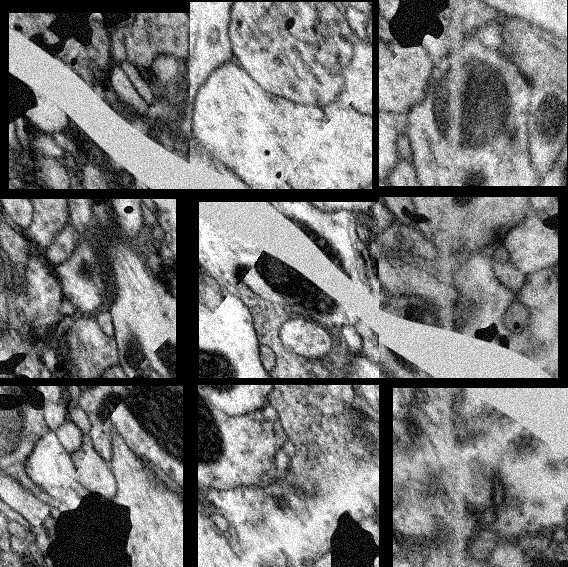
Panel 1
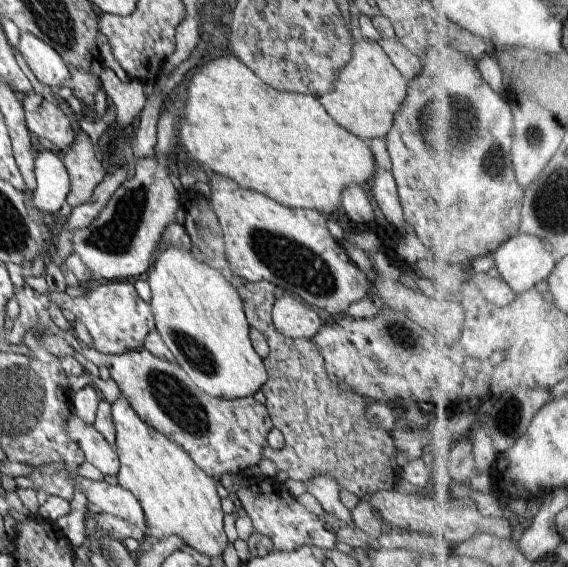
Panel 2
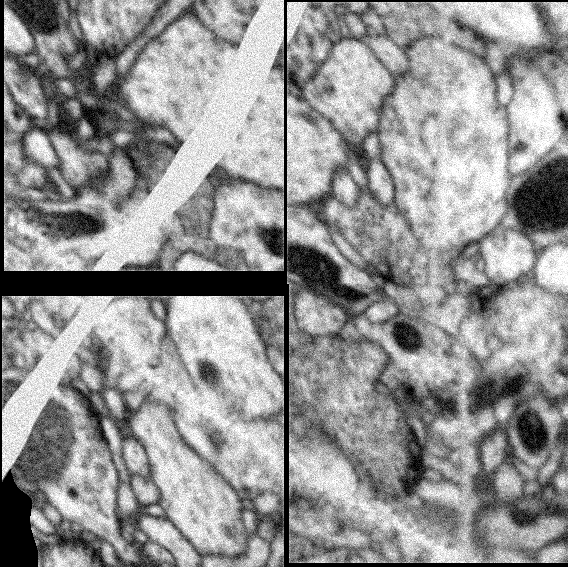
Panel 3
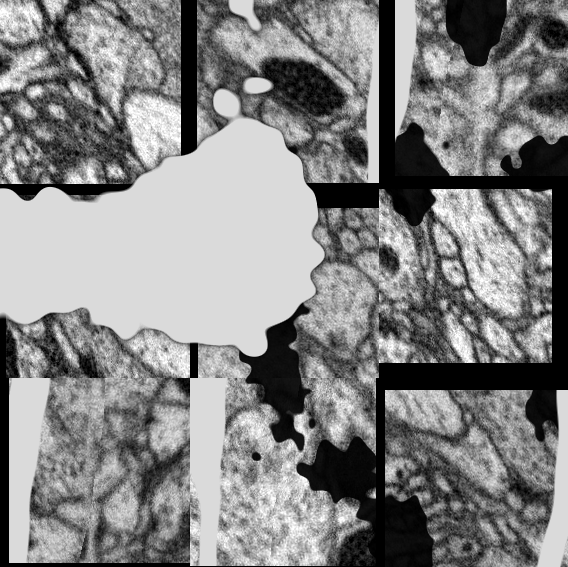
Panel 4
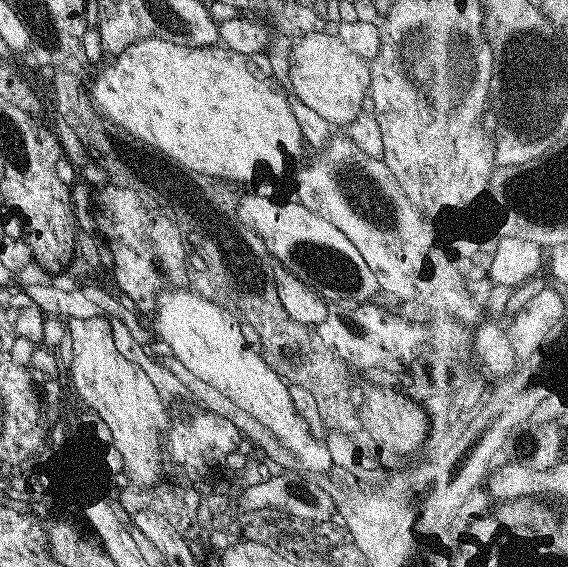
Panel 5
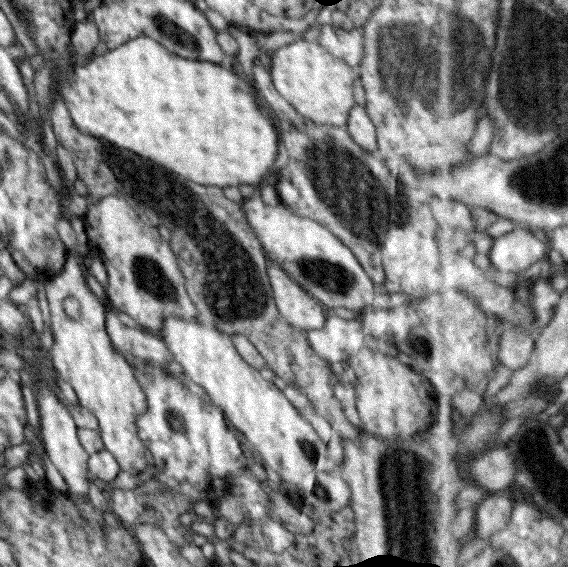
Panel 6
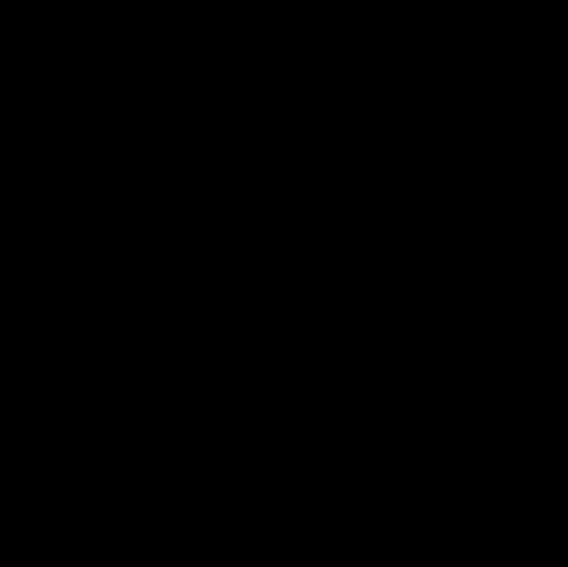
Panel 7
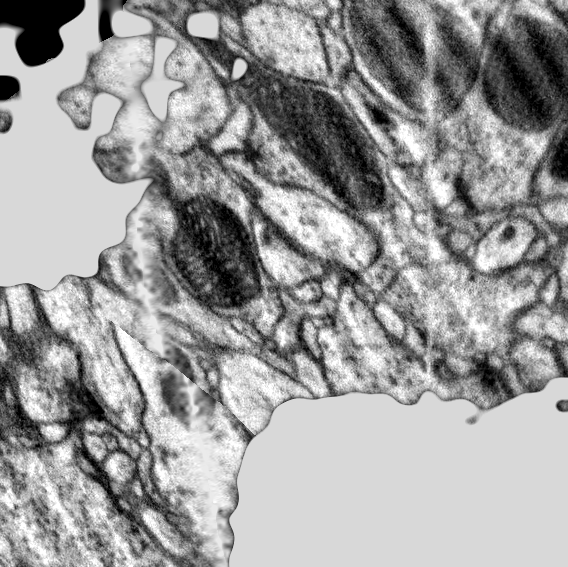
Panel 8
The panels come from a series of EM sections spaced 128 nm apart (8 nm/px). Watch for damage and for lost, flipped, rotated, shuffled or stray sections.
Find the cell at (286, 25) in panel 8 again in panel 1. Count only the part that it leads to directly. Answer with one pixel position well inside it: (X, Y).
(398, 71)

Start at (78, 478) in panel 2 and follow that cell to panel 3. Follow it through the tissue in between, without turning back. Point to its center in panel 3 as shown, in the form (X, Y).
(187, 559)

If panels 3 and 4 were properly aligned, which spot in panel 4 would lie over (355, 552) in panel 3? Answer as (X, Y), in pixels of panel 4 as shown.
(498, 566)

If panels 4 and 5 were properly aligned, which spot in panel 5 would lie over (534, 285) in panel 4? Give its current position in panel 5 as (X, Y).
(191, 474)

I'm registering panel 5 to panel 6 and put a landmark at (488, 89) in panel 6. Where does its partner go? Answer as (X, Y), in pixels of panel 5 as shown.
(484, 100)

